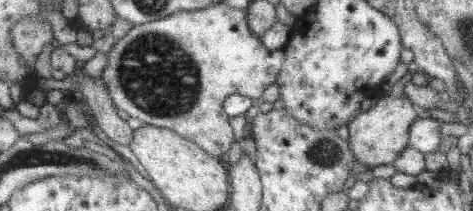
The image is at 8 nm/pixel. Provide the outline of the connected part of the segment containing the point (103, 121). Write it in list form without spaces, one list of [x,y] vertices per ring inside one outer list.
[[[78,70],[61,80],[40,77],[35,80],[35,86],[44,92],[48,90],[79,90],[82,92],[85,102],[90,106],[91,115],[96,120],[97,126],[105,135],[122,146],[131,146],[135,130],[130,128],[129,121],[122,120],[118,116],[118,108],[110,96],[107,82],[103,77],[90,79],[88,75]]]

